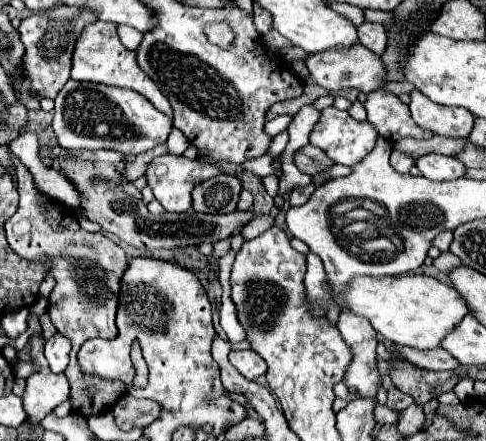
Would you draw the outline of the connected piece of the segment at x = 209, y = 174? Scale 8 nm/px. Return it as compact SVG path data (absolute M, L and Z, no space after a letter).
M167 152L163 156L153 158L153 162L147 164L145 178L147 178L147 186L153 190L155 198L159 200L159 204L167 212L187 212L191 208L191 192L193 192L193 188L197 184L213 178L213 176L219 176L219 174L225 174L225 172L215 162L203 162L199 158L189 160L185 156L175 156L175 154Z

